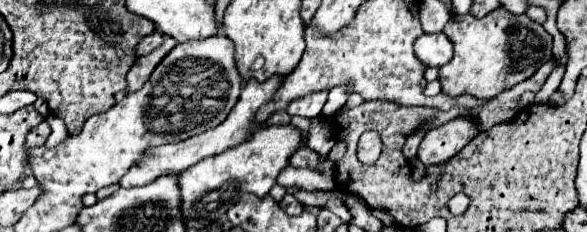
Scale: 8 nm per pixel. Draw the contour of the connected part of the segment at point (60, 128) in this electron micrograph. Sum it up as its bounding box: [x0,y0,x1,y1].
[45,114,67,148]

